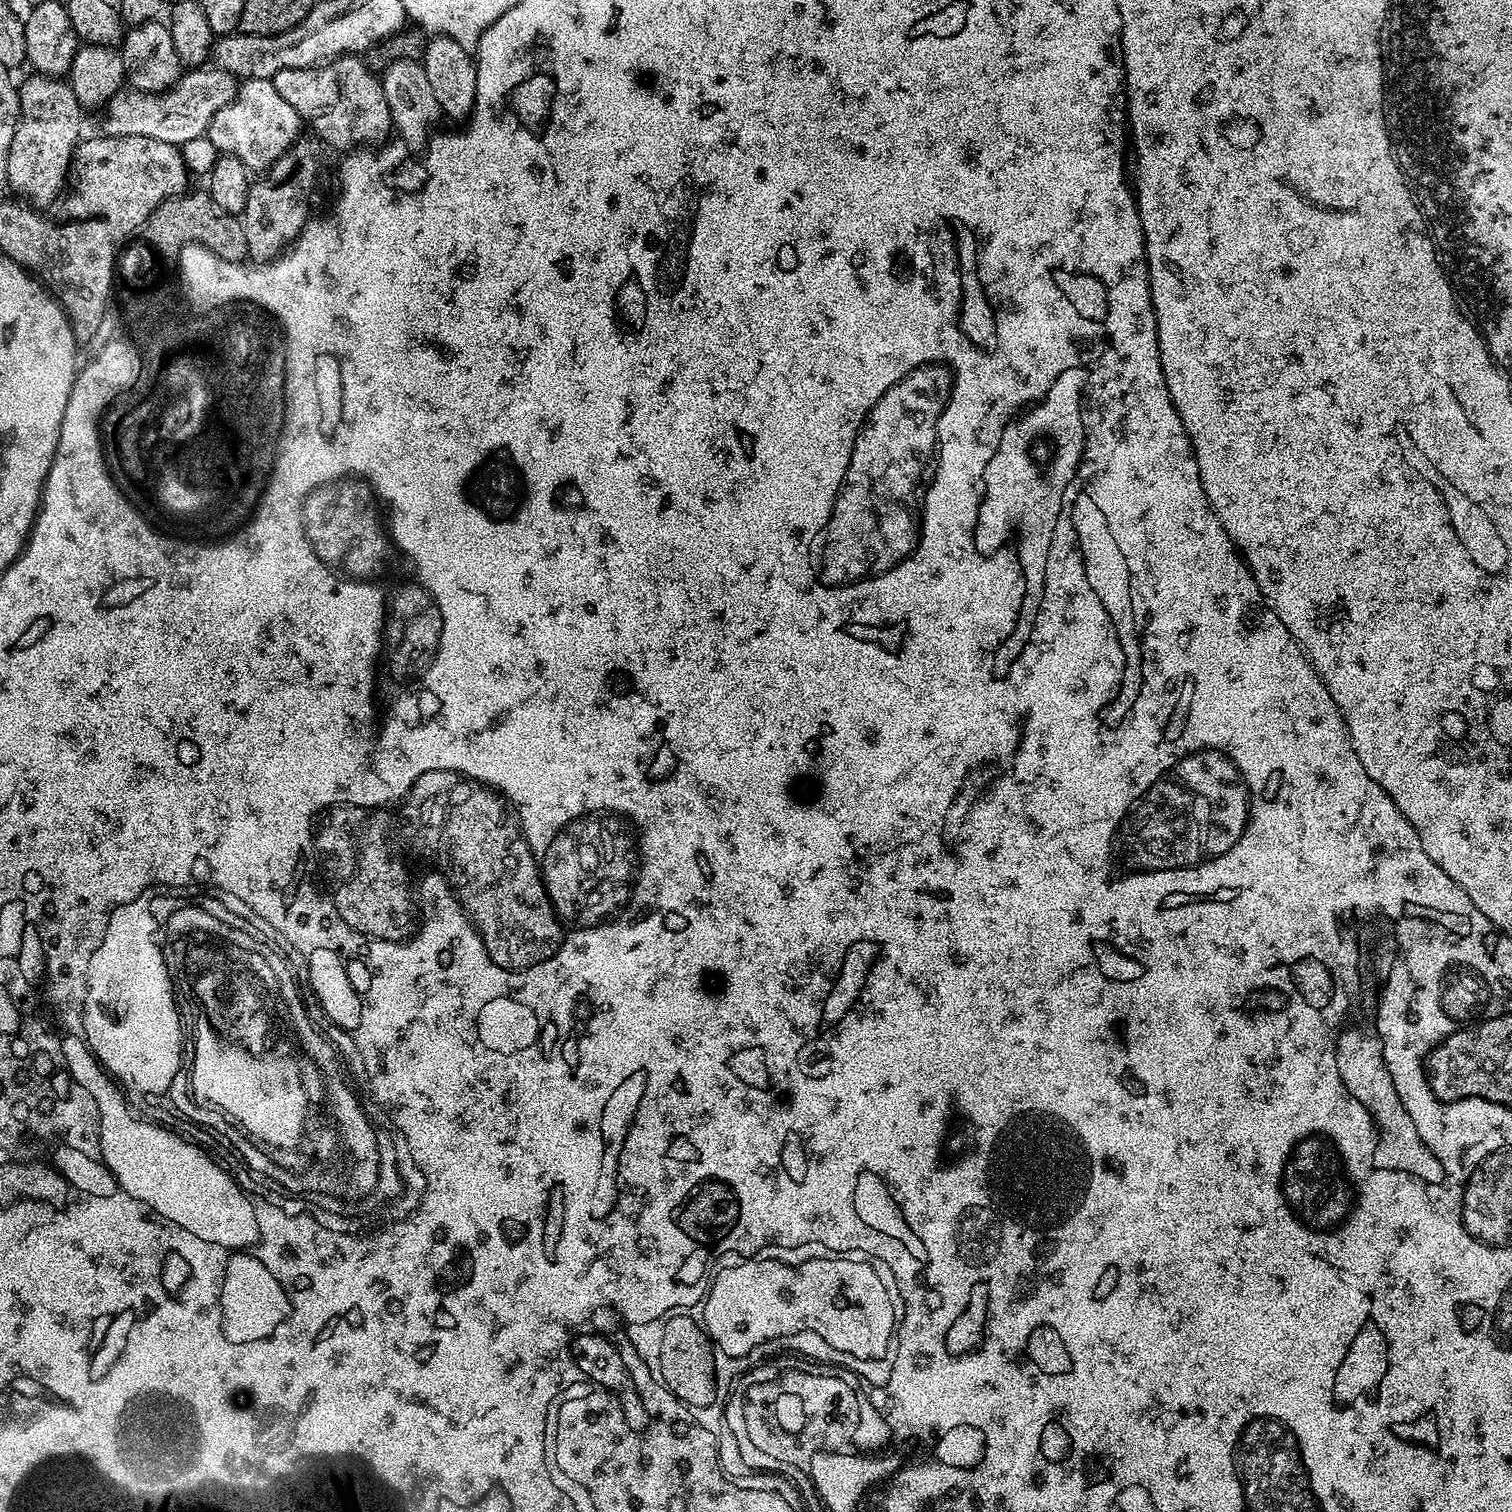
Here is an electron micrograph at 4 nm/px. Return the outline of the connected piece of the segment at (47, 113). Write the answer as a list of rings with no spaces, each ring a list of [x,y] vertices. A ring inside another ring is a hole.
[[[39,74],[29,77],[18,88],[21,121],[14,130],[14,142],[10,142],[8,188],[27,198],[37,209],[44,210],[47,204],[59,198],[64,179],[69,179],[72,155],[76,153],[76,146],[82,139],[82,109],[78,98],[74,98],[72,85],[63,79]]]

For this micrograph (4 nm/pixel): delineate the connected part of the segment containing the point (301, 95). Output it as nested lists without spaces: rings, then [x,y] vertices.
[[[356,54],[338,56],[334,60],[315,64],[313,68],[283,68],[278,70],[271,78],[274,90],[294,106],[301,121],[308,124],[313,133],[325,145],[332,148],[344,148],[340,150],[355,150],[361,146],[376,146],[389,139],[388,131],[393,131],[390,106],[386,102],[384,86],[379,75],[376,76],[363,64],[361,57]]]

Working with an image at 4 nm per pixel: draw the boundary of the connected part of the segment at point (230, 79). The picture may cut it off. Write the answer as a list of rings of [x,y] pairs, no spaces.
[[[196,66],[164,92],[140,92],[131,86],[116,92],[103,105],[105,136],[145,136],[177,146],[205,135],[218,110],[236,97],[237,77],[215,66]]]

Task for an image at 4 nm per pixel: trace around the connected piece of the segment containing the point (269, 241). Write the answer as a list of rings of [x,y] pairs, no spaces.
[[[301,135],[263,174],[249,183],[242,223],[246,230],[248,256],[253,261],[275,260],[308,223],[308,203],[316,188],[316,163],[320,160],[320,148],[321,141],[315,135]]]

